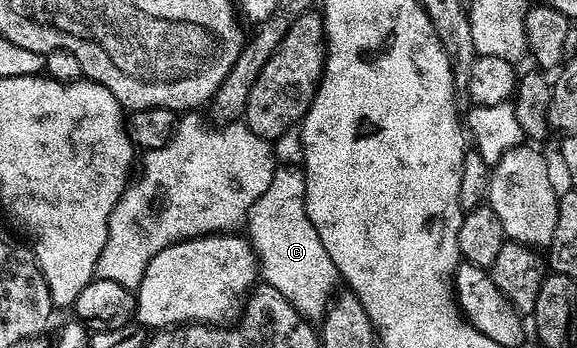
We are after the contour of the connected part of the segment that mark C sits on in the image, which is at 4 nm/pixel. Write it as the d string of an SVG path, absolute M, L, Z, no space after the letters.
M277 165L273 170L271 187L255 199L255 203L249 212L247 222L247 240L257 254L259 277L264 284L275 287L279 295L283 295L299 311L299 315L306 317L308 321L320 322L329 308L339 289L339 274L335 263L331 263L331 255L327 255L327 247L323 247L323 239L319 239L319 231L315 231L315 223L307 215L305 206L305 171L296 165Z

